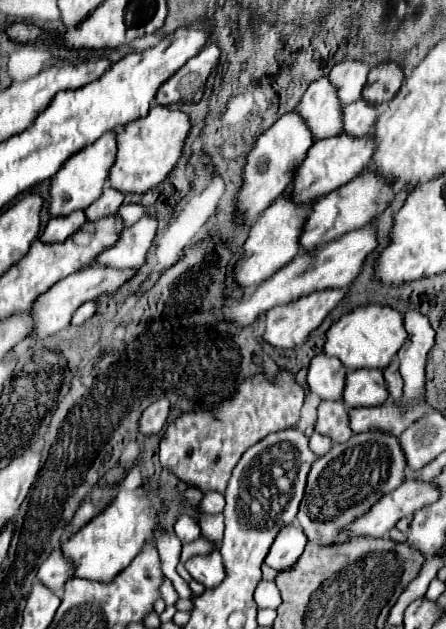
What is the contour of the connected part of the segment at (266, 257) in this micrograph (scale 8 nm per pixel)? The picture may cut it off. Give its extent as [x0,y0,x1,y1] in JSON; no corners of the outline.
[232,197,312,289]

